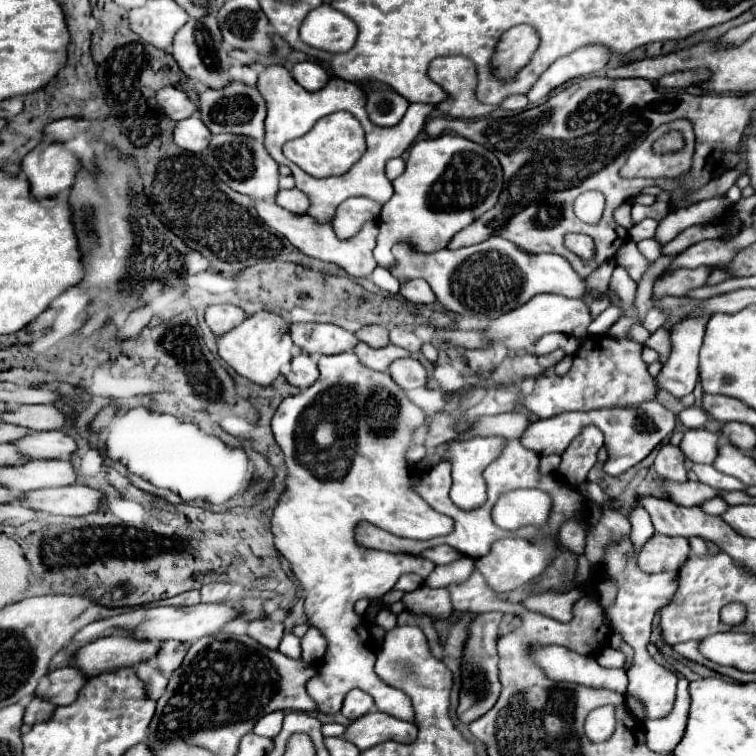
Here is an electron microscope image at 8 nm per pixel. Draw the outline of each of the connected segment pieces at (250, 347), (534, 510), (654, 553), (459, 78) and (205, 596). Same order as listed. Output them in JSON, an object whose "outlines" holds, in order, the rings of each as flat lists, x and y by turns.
{"outlines":[[[266,310,256,312,254,316,238,324,234,330,218,338,220,358,230,368,234,368,240,376,248,378,258,386,270,386,278,376,286,374,286,368,290,366,292,360,292,352,294,352,294,344,288,334,288,324,278,314]],[[514,490,498,498,492,516,500,528,520,528,520,526,542,526,550,514,550,496,542,490]],[[654,534,638,554,638,568,646,574,656,574,662,570,678,572,682,562,686,562,688,552,690,546,686,538]],[[446,56,436,58,430,64,428,76,440,84,448,98,438,104,438,110,448,114,450,118,480,118,496,110,496,106,488,106,476,100,476,68,468,58,462,56]],[[212,582,212,584,206,584,200,590,202,602,222,602,228,596,230,590,232,590,230,582]]]}

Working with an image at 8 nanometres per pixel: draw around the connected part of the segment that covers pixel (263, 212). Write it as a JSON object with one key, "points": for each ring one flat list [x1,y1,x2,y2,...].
{"points":[[264,200,256,202,256,210,258,210,258,216,270,228,284,234,290,240,290,244,294,244,300,252,304,252,310,258,338,264,354,278,368,278,372,274,372,270,378,266,372,258,372,248,374,248,374,242,378,236,378,222,374,222,374,220,368,220,356,236,352,236,348,240,340,240,332,228,332,222,318,222,314,216,308,216,308,214,302,214,302,216,292,214,288,210,282,210,276,202,264,202]]}

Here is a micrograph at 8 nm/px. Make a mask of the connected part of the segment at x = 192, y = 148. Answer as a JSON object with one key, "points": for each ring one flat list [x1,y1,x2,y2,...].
{"points":[[198,116,176,122,176,146,188,152,194,152,194,154,204,152,210,144,210,138,212,138,212,132]]}

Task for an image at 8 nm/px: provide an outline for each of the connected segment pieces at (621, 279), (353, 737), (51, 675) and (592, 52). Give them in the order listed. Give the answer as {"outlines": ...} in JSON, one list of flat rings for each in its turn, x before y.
{"outlines":[[[622,266,614,268,612,280,610,280,610,288,622,298,622,306,630,308,634,304,634,296,636,296,636,282,628,276,628,272]],[[368,712,366,716,350,724,342,738,356,744,358,750,368,750,374,744,380,744,386,740,412,744,416,740,416,726,412,722,396,720,394,716,384,712]],[[68,666,68,668,48,672,48,682,50,682,48,690,40,692,38,696,42,696,44,700,56,706,66,706,76,700,78,690,86,684,86,678,76,668]],[[586,44,578,50,574,50,572,54,558,58,536,80,536,84,530,88,530,92,526,96,530,102,536,102,536,100,544,98,550,90,554,90,556,86,560,86,572,78,580,78,580,76,602,70,608,64,608,58,610,58,610,50,606,50,602,44,592,44,592,46]]]}

